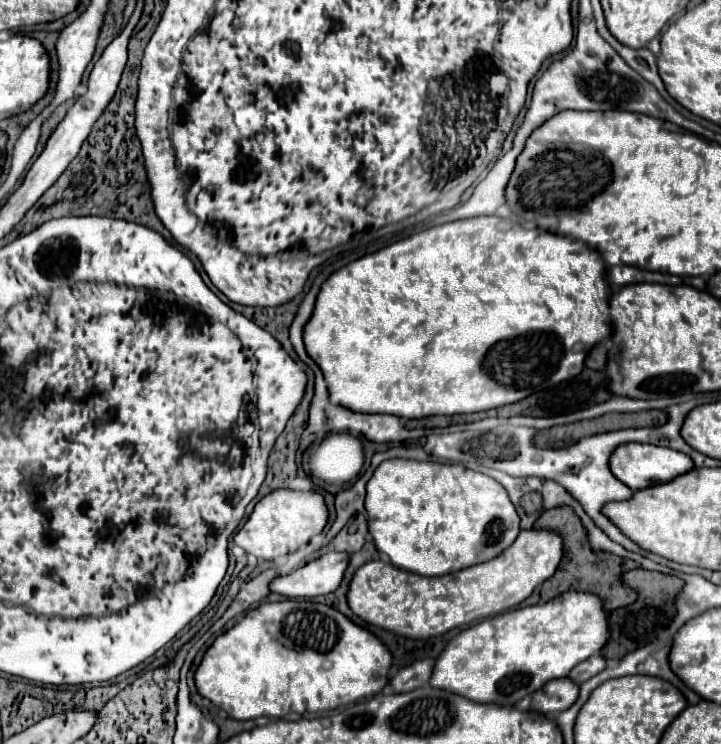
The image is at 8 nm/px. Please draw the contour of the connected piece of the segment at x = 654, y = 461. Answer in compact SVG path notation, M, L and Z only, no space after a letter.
M622 444L618 446L612 454L610 454L610 470L612 474L616 474L616 478L620 482L624 482L628 488L632 490L640 490L644 486L650 484L658 484L658 482L668 482L688 470L694 468L694 462L690 460L690 456L672 450L672 448L662 448L662 446L654 446L654 444Z

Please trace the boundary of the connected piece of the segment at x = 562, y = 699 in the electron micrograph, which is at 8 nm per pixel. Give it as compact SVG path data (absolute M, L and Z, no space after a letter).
M558 678L532 694L528 710L540 712L544 716L554 716L556 712L570 708L576 702L576 698L578 698L578 686L566 678Z

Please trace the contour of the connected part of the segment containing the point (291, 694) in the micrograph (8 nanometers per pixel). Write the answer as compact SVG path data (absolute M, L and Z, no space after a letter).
M284 600L250 610L236 626L220 634L206 650L194 674L194 682L200 696L208 698L234 720L252 720L258 716L282 718L290 712L334 710L374 696L386 686L390 666L392 654L388 648L372 632L356 626L338 610L310 600Z

